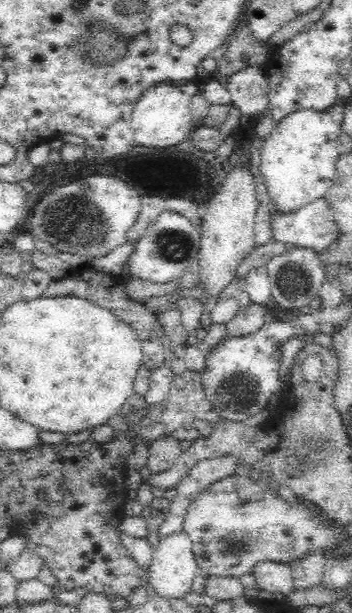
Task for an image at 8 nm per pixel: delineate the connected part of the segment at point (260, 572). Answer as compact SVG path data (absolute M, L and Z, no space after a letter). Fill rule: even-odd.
M264 562L259 563L252 572L257 580L257 588L274 593L287 595L295 592L292 568L290 565Z

